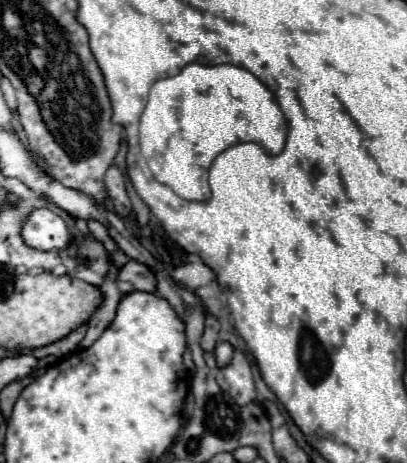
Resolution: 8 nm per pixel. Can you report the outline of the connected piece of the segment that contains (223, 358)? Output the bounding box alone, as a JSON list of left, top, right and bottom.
[214,341,234,367]

